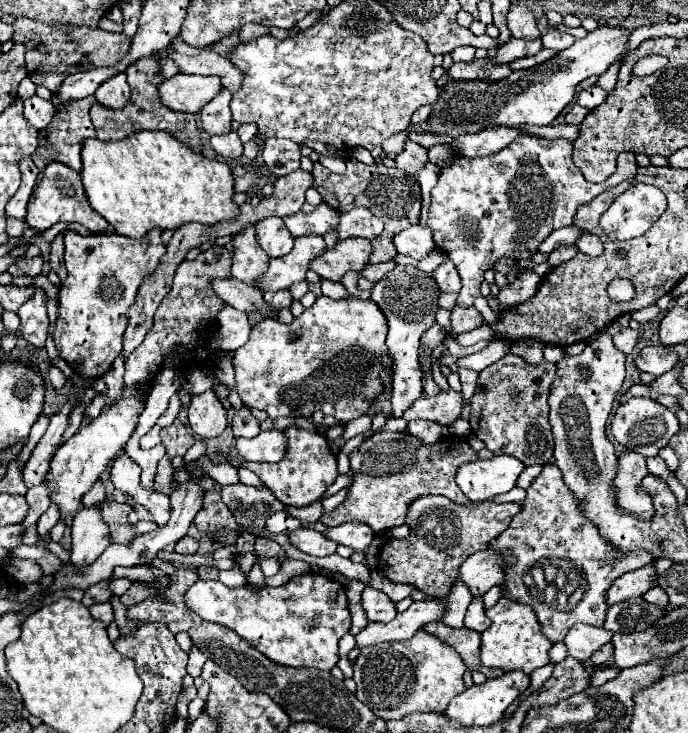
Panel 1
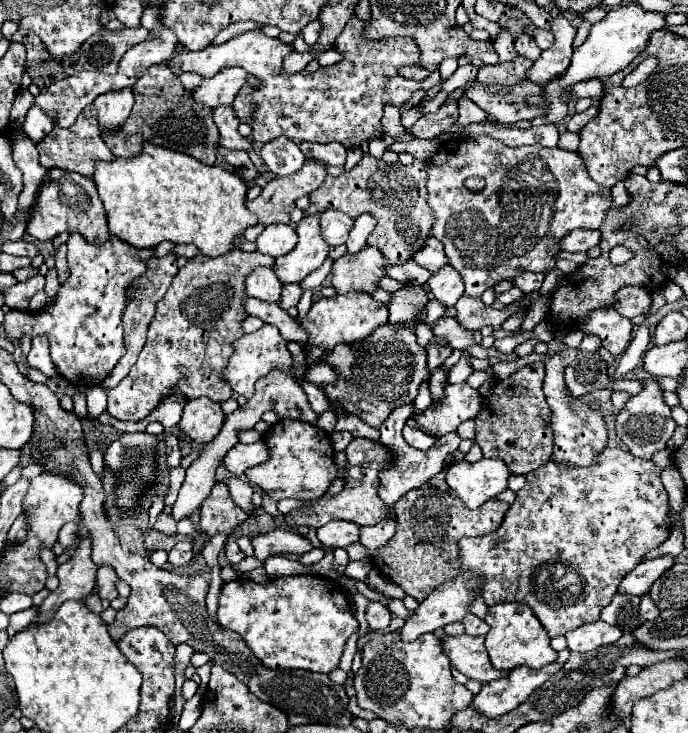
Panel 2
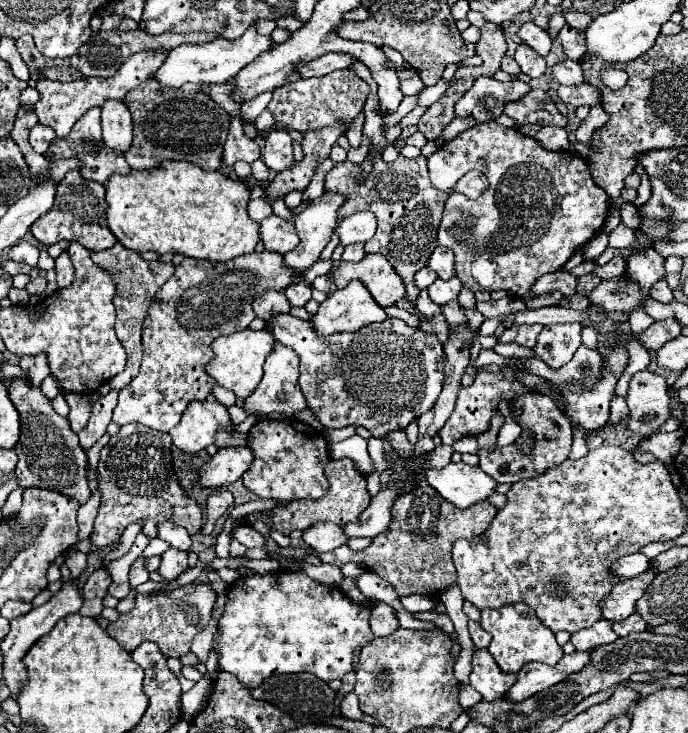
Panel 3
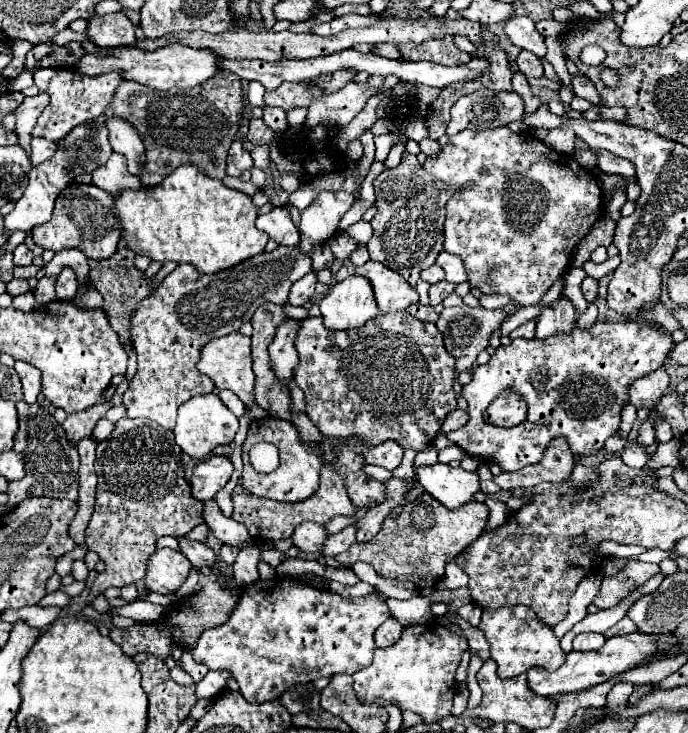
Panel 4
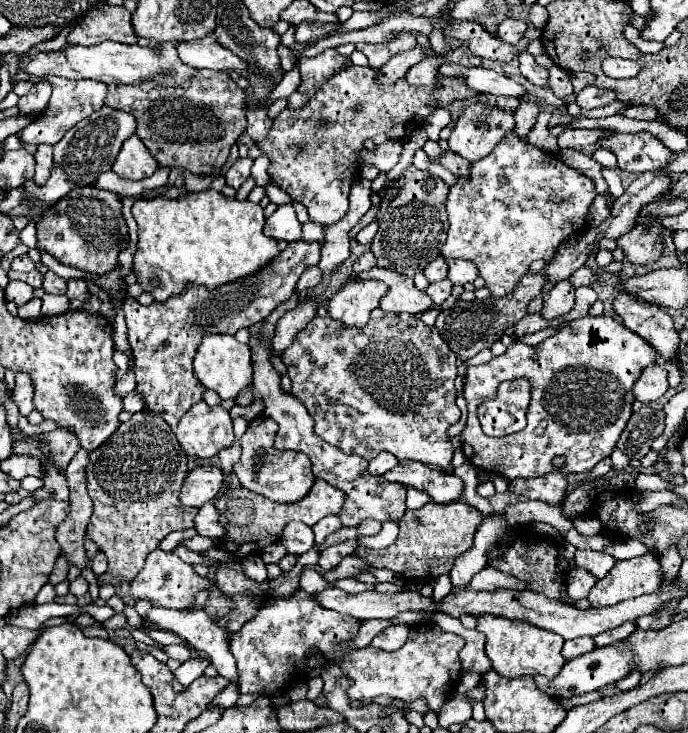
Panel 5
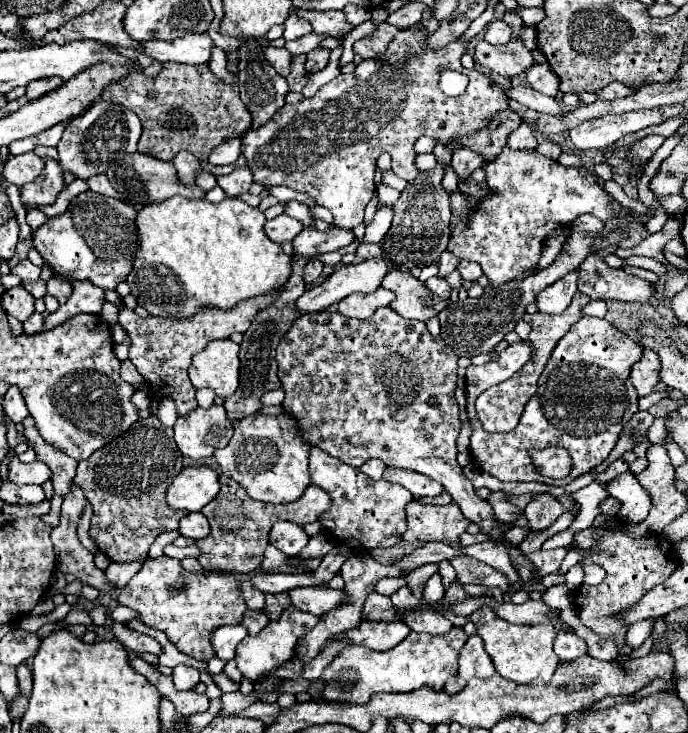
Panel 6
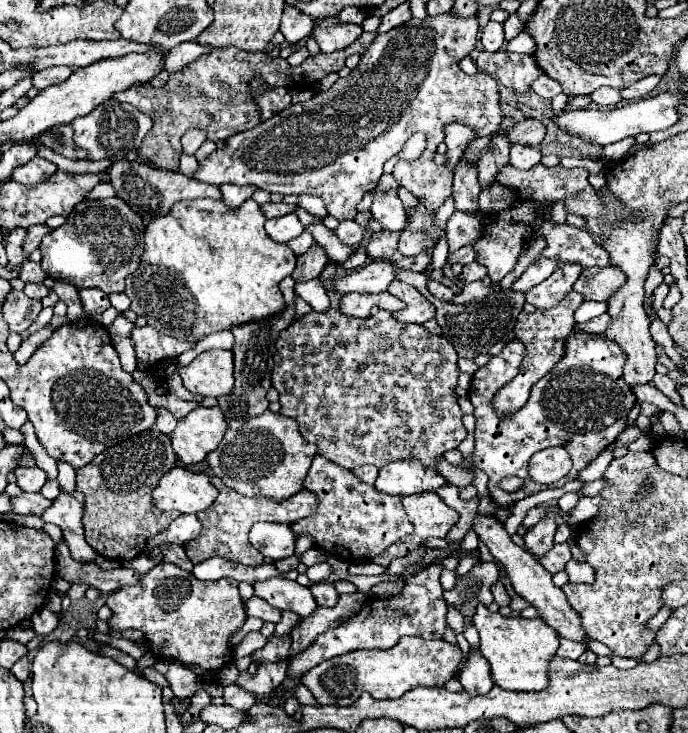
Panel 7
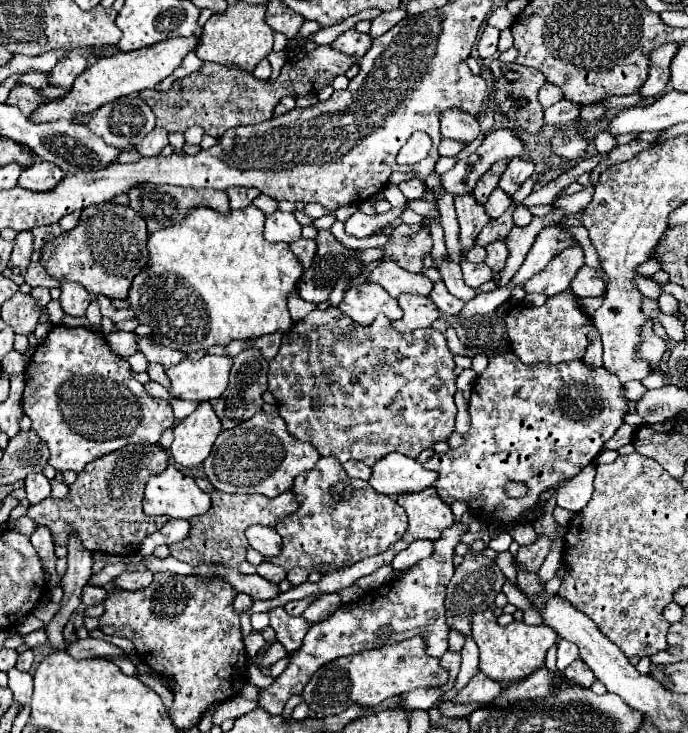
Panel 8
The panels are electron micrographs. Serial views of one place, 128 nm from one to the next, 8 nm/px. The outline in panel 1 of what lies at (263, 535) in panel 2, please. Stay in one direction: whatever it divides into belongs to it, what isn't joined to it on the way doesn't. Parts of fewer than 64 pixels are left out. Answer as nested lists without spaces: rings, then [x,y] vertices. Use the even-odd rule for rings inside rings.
[[[298,528],[290,532],[288,538],[290,538],[290,544],[296,546],[300,552],[306,552],[312,556],[330,556],[336,552],[336,544],[332,544],[332,540],[326,540],[320,532],[314,532],[314,530]],[[255,563],[247,577],[247,584],[253,588],[262,588],[265,586],[264,575],[258,563]]]

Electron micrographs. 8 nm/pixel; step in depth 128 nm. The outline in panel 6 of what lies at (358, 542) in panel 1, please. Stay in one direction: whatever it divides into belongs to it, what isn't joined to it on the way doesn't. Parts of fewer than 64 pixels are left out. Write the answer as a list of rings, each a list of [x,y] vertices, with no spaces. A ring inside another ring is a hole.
[[[276,522],[268,532],[268,544],[286,556],[296,556],[308,544],[308,534],[298,524]]]

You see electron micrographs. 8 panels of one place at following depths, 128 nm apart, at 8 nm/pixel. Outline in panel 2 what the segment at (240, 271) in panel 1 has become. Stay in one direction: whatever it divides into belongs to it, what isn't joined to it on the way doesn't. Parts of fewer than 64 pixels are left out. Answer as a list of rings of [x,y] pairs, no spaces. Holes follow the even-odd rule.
[[[256,268],[256,272],[252,272],[252,276],[248,276],[246,292],[248,292],[248,296],[258,298],[258,300],[280,302],[282,282],[278,280],[278,276],[272,270]]]

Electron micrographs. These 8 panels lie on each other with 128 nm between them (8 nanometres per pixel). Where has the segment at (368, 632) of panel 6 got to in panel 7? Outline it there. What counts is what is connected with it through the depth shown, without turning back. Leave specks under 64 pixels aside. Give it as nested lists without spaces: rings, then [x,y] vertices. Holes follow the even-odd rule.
[[[430,564],[416,576],[408,578],[404,582],[404,588],[396,596],[390,598],[374,598],[370,596],[364,602],[364,608],[360,608],[352,618],[342,622],[336,628],[330,628],[322,632],[304,652],[298,656],[292,656],[288,660],[288,678],[300,680],[308,670],[318,666],[324,660],[330,660],[334,656],[342,656],[352,650],[364,650],[364,648],[392,648],[398,644],[402,636],[420,636],[426,640],[442,638],[446,630],[446,612],[448,604],[442,598],[442,584],[440,584],[440,564]]]

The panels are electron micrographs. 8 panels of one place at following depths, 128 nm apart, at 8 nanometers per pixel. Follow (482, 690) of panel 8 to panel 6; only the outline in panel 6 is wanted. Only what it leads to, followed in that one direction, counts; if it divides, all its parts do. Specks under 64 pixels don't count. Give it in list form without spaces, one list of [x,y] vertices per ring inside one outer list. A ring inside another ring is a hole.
[[[470,636],[468,642],[462,646],[460,652],[460,670],[458,674],[468,680],[468,678],[490,678],[496,674],[496,670],[492,668],[492,660],[484,650],[484,642],[480,640],[480,636]]]

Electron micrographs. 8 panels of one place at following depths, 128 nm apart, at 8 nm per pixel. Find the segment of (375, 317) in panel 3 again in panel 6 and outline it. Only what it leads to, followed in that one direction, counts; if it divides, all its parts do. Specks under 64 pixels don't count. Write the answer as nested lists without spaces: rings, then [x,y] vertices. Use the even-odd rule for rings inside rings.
[[[378,288],[372,294],[360,294],[360,292],[356,292],[356,294],[346,296],[338,304],[338,312],[344,314],[344,316],[348,316],[348,318],[360,318],[360,320],[364,320],[364,318],[370,318],[376,308],[390,306],[394,298],[396,298],[394,292],[390,292],[386,288]]]

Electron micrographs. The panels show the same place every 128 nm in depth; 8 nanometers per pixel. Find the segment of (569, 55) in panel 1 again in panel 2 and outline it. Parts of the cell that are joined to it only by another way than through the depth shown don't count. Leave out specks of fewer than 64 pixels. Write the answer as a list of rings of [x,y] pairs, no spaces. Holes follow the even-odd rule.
[[[634,2],[622,4],[616,10],[610,10],[604,20],[596,22],[590,28],[590,34],[588,34],[586,42],[578,50],[574,50],[572,64],[568,66],[568,72],[564,76],[560,76],[560,80],[554,80],[554,82],[544,84],[546,96],[548,96],[548,100],[552,100],[552,108],[548,110],[548,116],[536,118],[534,124],[536,126],[550,124],[550,122],[552,124],[560,124],[568,114],[568,104],[564,102],[562,92],[570,90],[570,86],[576,84],[576,82],[580,82],[580,80],[600,78],[600,76],[612,76],[612,74],[624,70],[648,46],[650,34],[656,32],[656,30],[662,30],[664,26],[666,26],[664,14],[644,10],[640,4],[634,4]]]

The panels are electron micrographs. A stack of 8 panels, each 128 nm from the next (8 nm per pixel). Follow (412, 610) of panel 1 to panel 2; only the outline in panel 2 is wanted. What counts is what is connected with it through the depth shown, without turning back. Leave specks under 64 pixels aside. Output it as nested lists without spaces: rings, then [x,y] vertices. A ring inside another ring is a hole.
[[[464,576],[442,584],[418,606],[416,614],[406,620],[404,628],[400,628],[402,638],[416,640],[420,634],[434,632],[436,628],[444,628],[450,622],[462,620],[468,612],[468,602],[474,598],[478,596],[472,596],[472,592],[464,588]]]

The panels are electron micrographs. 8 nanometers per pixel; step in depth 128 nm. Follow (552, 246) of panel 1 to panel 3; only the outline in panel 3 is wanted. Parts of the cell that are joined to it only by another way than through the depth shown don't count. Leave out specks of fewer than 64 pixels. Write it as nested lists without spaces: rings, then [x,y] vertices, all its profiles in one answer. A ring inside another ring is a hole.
[[[596,234],[592,240],[588,240],[588,244],[584,246],[584,258],[586,260],[596,260],[608,246],[608,234]]]

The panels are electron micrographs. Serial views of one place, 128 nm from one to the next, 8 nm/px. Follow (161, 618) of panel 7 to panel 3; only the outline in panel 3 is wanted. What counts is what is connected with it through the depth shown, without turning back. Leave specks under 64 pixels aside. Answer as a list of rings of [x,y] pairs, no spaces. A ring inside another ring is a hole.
[[[168,548],[160,558],[162,560],[158,566],[158,574],[162,576],[162,582],[172,582],[182,572],[188,570],[188,554],[186,552],[180,552],[176,548]]]

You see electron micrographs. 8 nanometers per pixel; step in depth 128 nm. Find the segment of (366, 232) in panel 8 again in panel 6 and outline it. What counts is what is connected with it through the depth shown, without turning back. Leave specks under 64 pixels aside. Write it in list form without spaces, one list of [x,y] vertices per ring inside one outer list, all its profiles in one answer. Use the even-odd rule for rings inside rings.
[[[328,226],[324,232],[316,228],[306,228],[302,230],[294,244],[294,256],[316,256],[322,252],[334,252],[338,248],[344,248],[356,240],[352,230],[340,228],[340,226]]]

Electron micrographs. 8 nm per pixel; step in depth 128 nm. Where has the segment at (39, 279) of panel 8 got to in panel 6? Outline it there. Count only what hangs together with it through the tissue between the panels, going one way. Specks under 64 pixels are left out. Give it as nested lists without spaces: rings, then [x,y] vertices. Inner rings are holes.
[[[22,260],[18,266],[12,268],[12,274],[20,276],[22,280],[38,280],[40,272],[42,272],[42,268],[34,266],[30,260]]]

